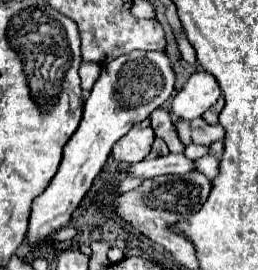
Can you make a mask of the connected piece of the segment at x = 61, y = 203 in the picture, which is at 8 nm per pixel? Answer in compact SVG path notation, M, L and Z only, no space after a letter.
M132 52L112 60L102 68L100 78L84 104L82 122L64 146L64 158L54 180L48 184L46 192L40 194L32 204L28 226L28 244L32 248L32 254L36 254L44 240L72 218L72 212L90 190L92 180L104 168L112 144L118 142L122 134L128 134L134 124L146 120L156 108L160 108L170 98L172 90L174 70L170 66L170 58L164 52Z

